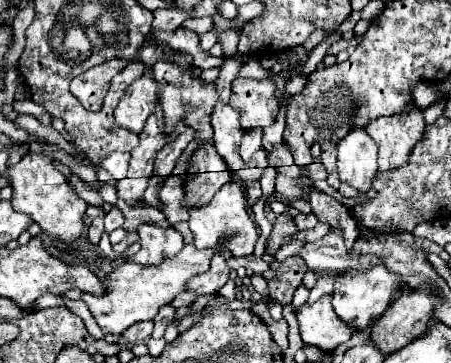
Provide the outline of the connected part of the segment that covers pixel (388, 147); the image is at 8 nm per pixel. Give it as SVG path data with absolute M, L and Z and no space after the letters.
M411 105L407 115L373 119L365 131L379 147L379 171L383 173L407 163L411 149L425 133L425 119L421 109Z

